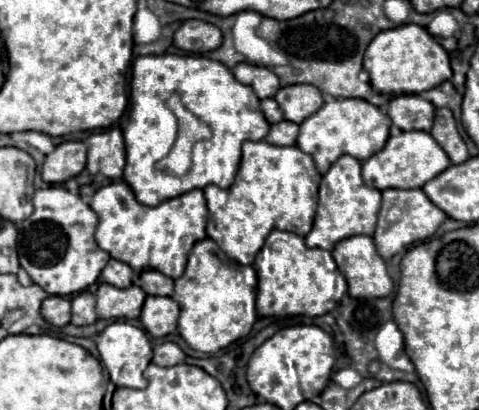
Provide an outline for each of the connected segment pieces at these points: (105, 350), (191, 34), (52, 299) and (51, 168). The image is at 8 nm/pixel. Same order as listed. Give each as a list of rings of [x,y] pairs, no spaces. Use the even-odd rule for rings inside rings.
[[[112,322],[100,334],[96,334],[94,340],[96,340],[98,352],[100,352],[100,360],[106,366],[106,370],[110,374],[110,380],[116,386],[146,388],[146,380],[144,380],[142,372],[152,362],[152,344],[150,344],[144,330],[140,330],[140,328],[136,328],[128,322]]]
[[[184,20],[174,32],[174,44],[192,54],[206,54],[222,44],[222,32],[204,20]]]
[[[48,296],[42,302],[42,316],[48,324],[64,328],[66,324],[70,324],[70,300],[62,296]]]
[[[64,142],[46,156],[42,166],[42,180],[48,184],[64,184],[68,178],[78,176],[86,166],[84,142]]]

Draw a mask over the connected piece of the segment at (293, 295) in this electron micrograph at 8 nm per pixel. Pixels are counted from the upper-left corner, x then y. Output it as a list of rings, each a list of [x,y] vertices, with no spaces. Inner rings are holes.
[[[272,230],[254,268],[258,274],[258,316],[322,316],[338,304],[348,288],[332,254],[322,248],[308,248],[304,238],[292,232]]]

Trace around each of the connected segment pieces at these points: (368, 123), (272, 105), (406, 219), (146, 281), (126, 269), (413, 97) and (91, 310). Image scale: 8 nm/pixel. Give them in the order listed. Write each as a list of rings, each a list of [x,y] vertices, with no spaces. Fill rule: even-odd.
[[[336,98],[326,102],[316,114],[306,118],[300,124],[300,134],[296,146],[314,158],[314,164],[320,174],[324,174],[342,154],[354,156],[356,160],[366,160],[384,148],[388,140],[390,120],[374,104],[362,98]]]
[[[274,98],[262,100],[260,106],[262,106],[262,112],[264,112],[264,116],[266,116],[266,120],[268,120],[270,124],[276,124],[276,122],[284,120],[284,116],[282,116],[282,112],[280,112],[280,106],[276,104]]]
[[[420,188],[418,190],[384,190],[382,208],[378,212],[378,224],[374,232],[374,244],[380,256],[388,260],[400,250],[404,250],[406,246],[430,238],[438,230],[438,226],[444,222],[444,218],[446,214],[440,208],[436,208]]]
[[[156,270],[142,272],[138,286],[144,288],[144,292],[150,296],[172,296],[174,292],[174,280]]]
[[[110,260],[108,268],[100,274],[100,280],[106,284],[112,284],[116,288],[128,288],[132,286],[132,268],[120,260]]]
[[[400,94],[390,100],[388,116],[400,130],[424,130],[430,132],[434,106],[418,94]]]
[[[80,292],[72,298],[72,324],[88,326],[98,320],[96,316],[96,296],[90,292]]]

